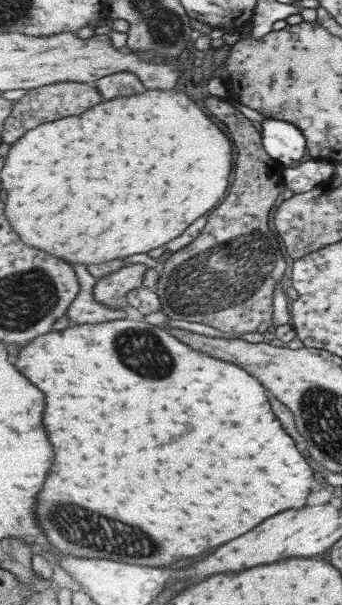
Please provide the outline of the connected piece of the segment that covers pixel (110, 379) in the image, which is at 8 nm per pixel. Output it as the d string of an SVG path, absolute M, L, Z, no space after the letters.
M135 318L106 321L95 325L71 324L71 327L73 329L61 330L61 333L41 335L41 339L29 343L21 351L21 359L17 363L17 367L21 367L21 373L25 373L29 379L33 379L33 383L37 383L37 387L45 391L49 403L45 411L45 427L55 447L57 463L49 473L49 479L43 487L43 495L39 495L37 513L41 529L49 536L57 550L75 557L105 557L131 565L173 565L189 557L199 557L209 549L217 549L223 543L229 543L249 533L265 519L281 511L300 510L307 506L307 497L315 481L313 469L297 449L295 439L283 429L279 417L273 413L268 391L256 376L230 361L217 359L216 356L207 355L204 351L193 351L191 344L185 343L165 327L157 327Z

